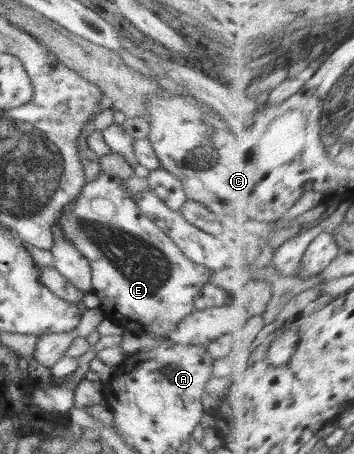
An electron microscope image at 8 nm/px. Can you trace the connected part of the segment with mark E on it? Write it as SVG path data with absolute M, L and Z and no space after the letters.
M102 171L94 181L82 187L72 210L64 210L52 228L53 234L60 231L84 259L91 269L91 293L100 301L100 310L105 318L134 334L156 334L165 338L176 329L184 317L194 312L196 295L204 285L210 283L214 272L200 264L192 263L174 241L164 234L135 203L134 197L123 185L124 179L108 176Z

